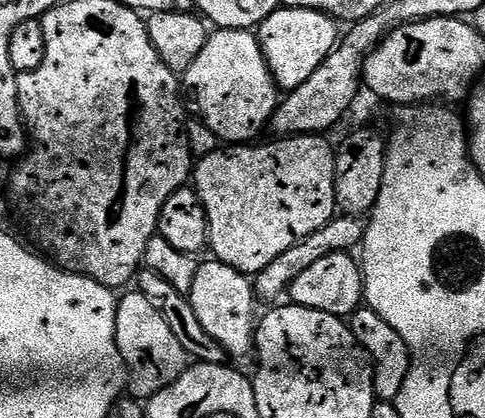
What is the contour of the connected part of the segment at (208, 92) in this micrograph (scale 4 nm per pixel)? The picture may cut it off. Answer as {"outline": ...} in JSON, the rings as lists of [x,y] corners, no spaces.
{"outline":[[[251,29],[212,30],[197,61],[182,72],[181,90],[186,110],[209,125],[227,145],[247,145],[258,140],[281,102],[281,88],[271,73],[258,34]]]}

